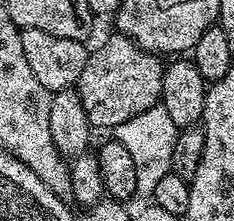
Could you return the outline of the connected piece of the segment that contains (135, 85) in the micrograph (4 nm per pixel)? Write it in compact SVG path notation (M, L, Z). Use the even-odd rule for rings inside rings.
M113 32L111 36L89 52L86 67L82 67L82 75L74 86L93 130L112 131L148 108L156 107L162 91L165 62L157 54L148 53L135 45L130 37L118 32Z

